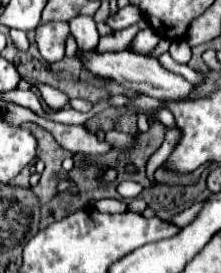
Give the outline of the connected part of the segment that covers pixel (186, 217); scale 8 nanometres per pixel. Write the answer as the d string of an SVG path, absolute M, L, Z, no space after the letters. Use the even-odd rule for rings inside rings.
M195 202L191 208L187 208L187 210L183 210L181 214L177 214L175 218L173 218L173 224L177 224L177 226L187 226L199 212L201 212L201 208L205 206L205 202Z

